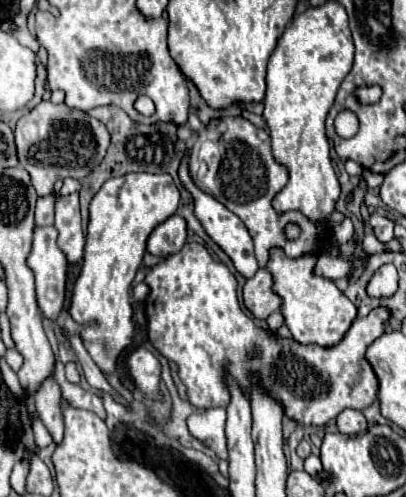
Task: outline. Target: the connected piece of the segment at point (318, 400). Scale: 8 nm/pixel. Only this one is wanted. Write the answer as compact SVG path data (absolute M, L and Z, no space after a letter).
M185 243L183 249L175 255L165 257L153 269L149 269L145 283L151 293L145 301L147 311L147 331L153 347L177 365L177 375L187 387L187 399L197 409L209 407L227 407L229 405L229 389L225 389L225 377L237 377L241 381L241 389L249 399L249 389L253 385L261 385L271 397L279 401L283 407L283 415L301 423L301 425L325 425L329 419L335 419L343 409L365 409L377 399L377 377L371 365L365 359L367 347L385 331L383 323L389 319L389 311L379 307L371 311L363 319L355 319L349 327L349 333L329 349L321 345L301 345L293 341L293 337L269 335L269 331L255 325L251 317L241 311L237 299L237 279L229 271L229 267L221 261L215 261L209 251L201 243Z

